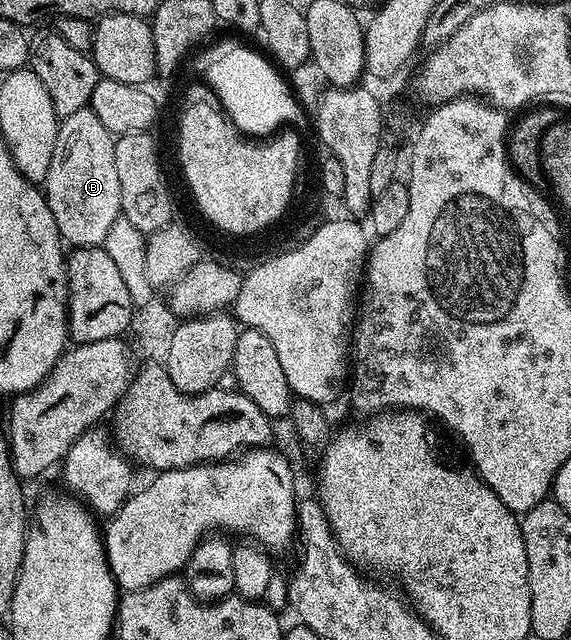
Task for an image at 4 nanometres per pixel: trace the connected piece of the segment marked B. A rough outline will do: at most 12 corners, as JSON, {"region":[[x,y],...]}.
{"region":[[89,106],[59,123],[43,181],[63,241],[120,218],[115,137]]}

